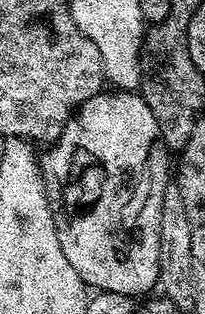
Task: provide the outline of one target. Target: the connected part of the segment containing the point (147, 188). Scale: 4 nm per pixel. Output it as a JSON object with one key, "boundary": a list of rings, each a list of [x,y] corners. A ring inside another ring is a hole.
{"boundary":[[[104,91],[91,97],[85,104],[75,110],[70,121],[63,127],[63,133],[58,141],[50,146],[47,159],[44,158],[41,172],[43,174],[49,196],[55,211],[55,226],[59,232],[61,251],[65,251],[65,259],[73,263],[73,271],[83,280],[83,284],[95,291],[105,293],[120,293],[126,297],[135,297],[139,293],[150,294],[159,283],[159,248],[161,247],[161,203],[163,192],[167,189],[169,178],[167,169],[159,160],[163,157],[163,149],[155,145],[155,140],[161,137],[159,121],[153,119],[153,111],[145,103],[142,95],[135,91]]]}

